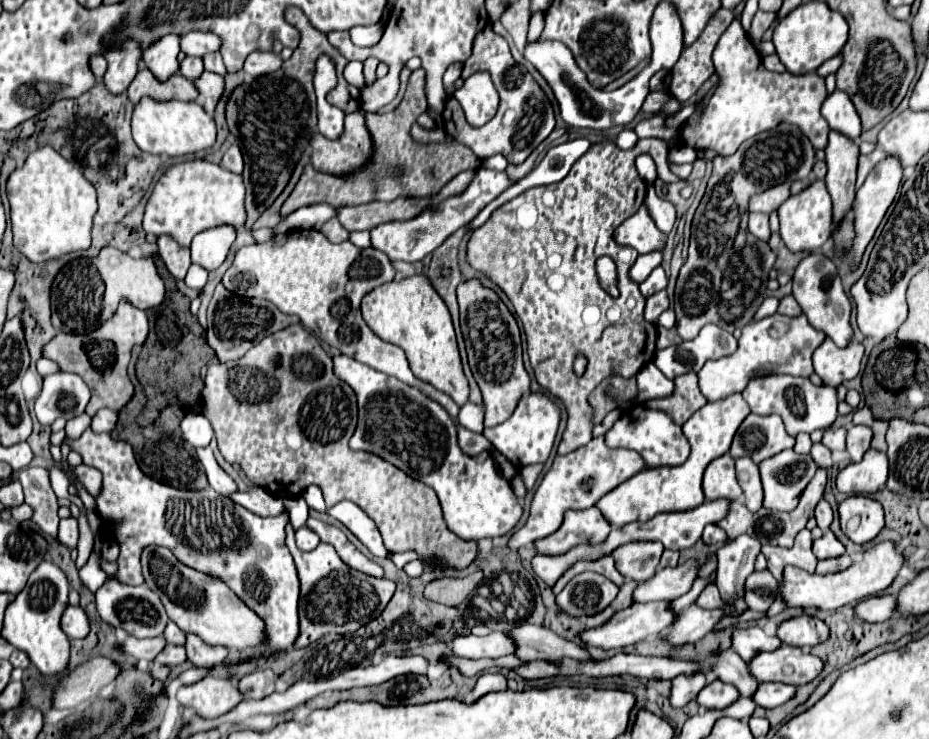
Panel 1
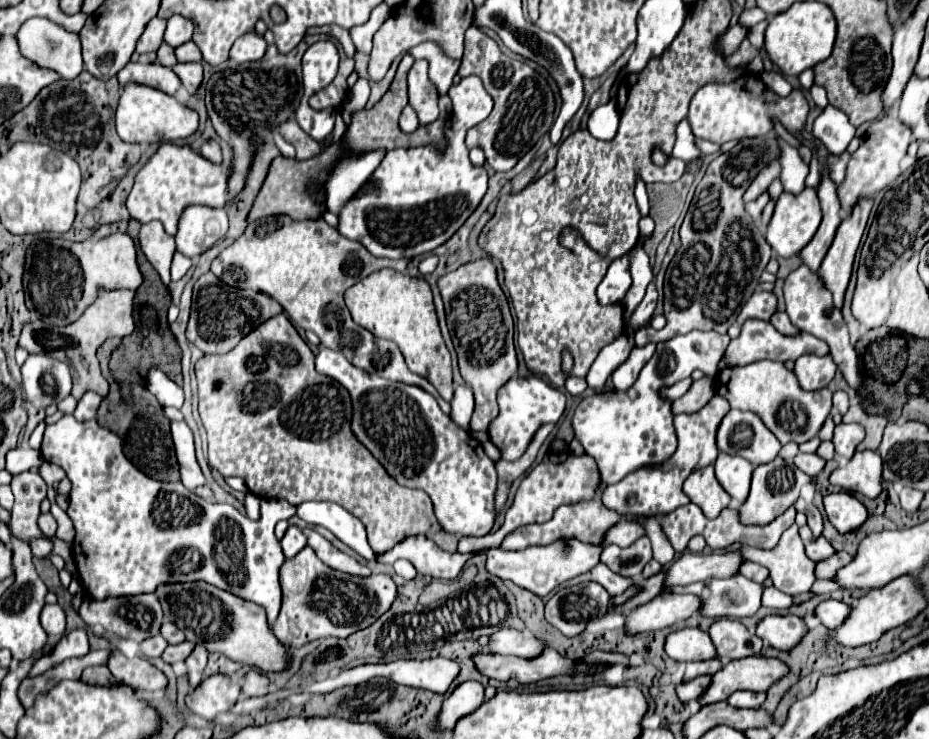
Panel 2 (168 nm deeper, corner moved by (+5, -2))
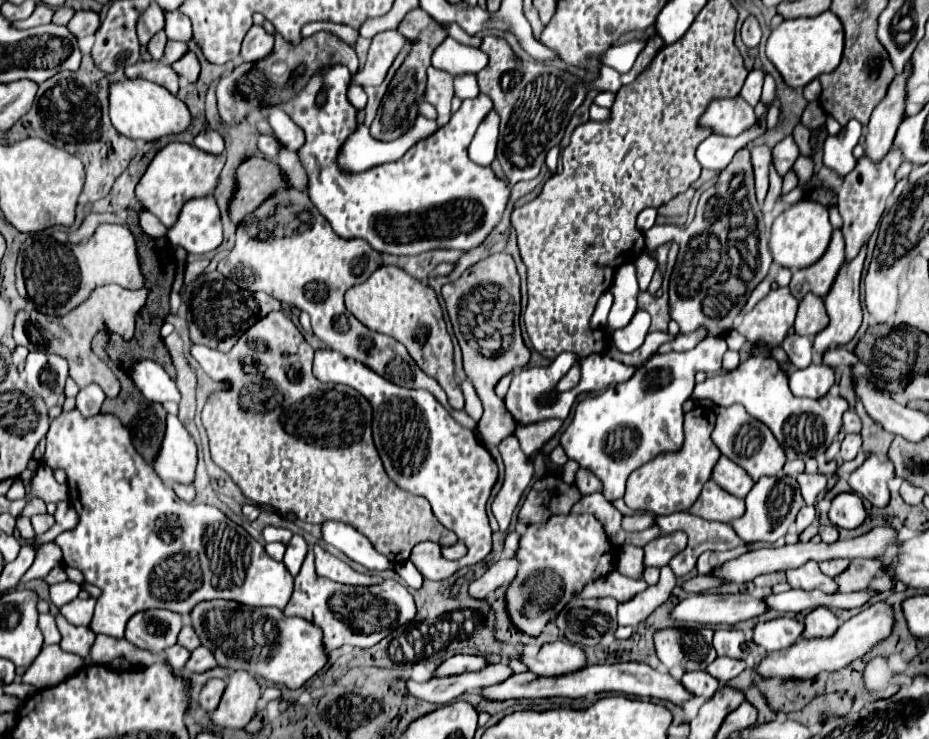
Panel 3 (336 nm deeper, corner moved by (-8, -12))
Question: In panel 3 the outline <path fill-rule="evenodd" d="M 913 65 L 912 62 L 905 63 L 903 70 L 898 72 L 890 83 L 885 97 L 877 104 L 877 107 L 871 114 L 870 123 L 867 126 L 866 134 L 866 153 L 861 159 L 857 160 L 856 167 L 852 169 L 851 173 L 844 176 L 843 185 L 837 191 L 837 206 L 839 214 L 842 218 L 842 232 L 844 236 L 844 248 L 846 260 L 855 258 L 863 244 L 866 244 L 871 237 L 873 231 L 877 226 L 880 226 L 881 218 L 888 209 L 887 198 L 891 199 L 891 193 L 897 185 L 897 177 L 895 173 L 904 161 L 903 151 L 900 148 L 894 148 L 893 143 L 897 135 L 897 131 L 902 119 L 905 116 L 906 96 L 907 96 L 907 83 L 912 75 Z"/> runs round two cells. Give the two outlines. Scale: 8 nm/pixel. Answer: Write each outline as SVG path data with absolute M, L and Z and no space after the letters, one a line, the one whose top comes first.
M912 62L905 63L890 83L885 97L871 114L866 134L866 157L880 161L892 148L897 131L905 116L907 83L912 75Z
M892 148L880 161L872 161L870 157L862 156L851 173L844 176L843 185L837 191L837 206L842 218L846 260L855 258L873 231L880 226L881 218L888 209L888 205L885 206L887 198L890 201L891 193L897 185L895 173L903 161L903 151Z

